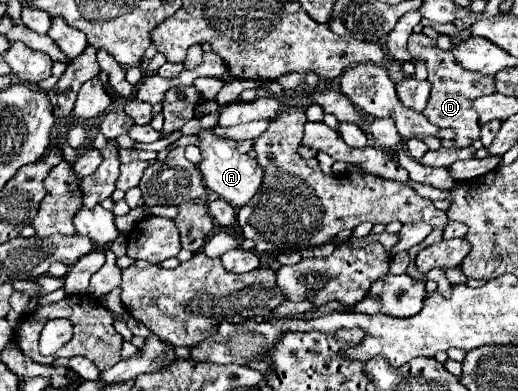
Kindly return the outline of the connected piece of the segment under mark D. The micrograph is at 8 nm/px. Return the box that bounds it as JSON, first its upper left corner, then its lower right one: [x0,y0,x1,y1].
[408,34,494,148]

